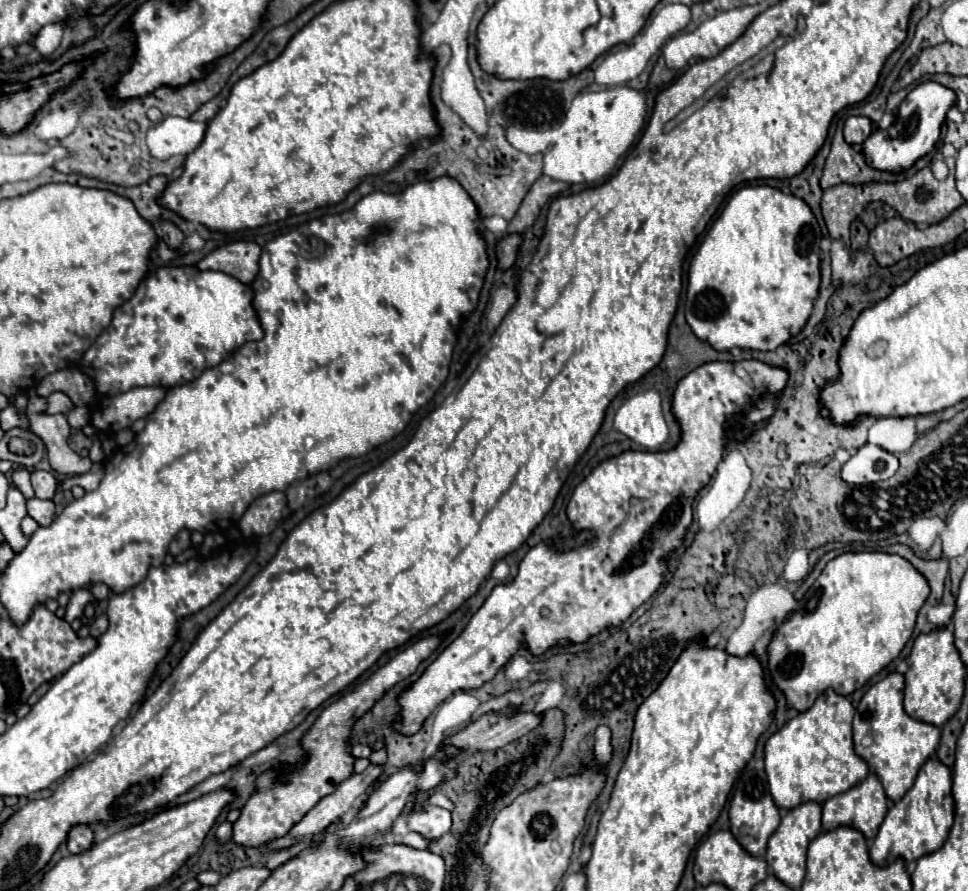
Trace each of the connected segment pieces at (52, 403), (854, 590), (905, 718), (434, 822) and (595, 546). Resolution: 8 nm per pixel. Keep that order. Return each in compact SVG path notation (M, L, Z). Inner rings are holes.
M52 392L48 396L48 414L68 414L72 408L74 404L64 392Z
M844 552L840 556L836 556L834 560L830 560L826 564L826 568L822 570L822 574L816 578L816 582L812 584L812 588L804 594L804 598L800 600L800 608L784 622L780 624L780 628L774 632L772 636L772 642L768 646L768 652L770 652L770 660L768 660L768 672L774 680L774 684L786 694L788 698L788 708L794 708L794 710L808 710L812 706L812 702L826 690L826 688L832 688L834 692L838 694L852 694L856 688L864 686L874 674L878 674L882 668L886 668L900 652L902 648L906 646L906 642L910 640L912 636L912 630L914 630L914 624L916 624L916 616L918 616L918 610L924 606L924 602L928 600L928 594L930 594L930 586L928 586L928 580L902 556L898 554L886 554L886 552Z
M892 672L864 694L854 716L854 750L874 768L884 784L886 796L894 802L912 788L920 766L936 752L940 742L940 730L934 724L920 722L904 712L902 694L904 674Z
M432 804L418 806L416 810L412 810L412 814L406 816L406 820L408 820L408 830L420 834L426 840L440 838L450 830L452 824L450 812Z
M740 360L734 364L708 362L684 376L672 396L672 414L680 424L678 444L660 452L626 450L602 460L576 486L566 508L574 534L588 530L594 532L594 538L572 550L558 550L552 540L542 540L528 550L518 566L516 578L510 584L494 586L462 634L438 654L438 658L416 682L398 694L400 722L392 722L392 728L404 736L416 734L436 706L440 706L448 696L456 690L472 690L490 682L522 646L532 656L542 656L554 646L584 644L608 628L622 626L630 614L664 584L664 578L668 576L668 556L684 544L686 532L692 524L694 500L700 490L710 484L728 442L746 442L748 434L768 426L768 418L776 412L776 394L784 390L784 382L788 382L788 370L760 360ZM542 608L550 610L550 618L542 618Z

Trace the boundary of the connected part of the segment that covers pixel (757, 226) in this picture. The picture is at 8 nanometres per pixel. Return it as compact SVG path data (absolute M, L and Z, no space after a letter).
M744 186L738 192L734 192L730 196L730 200L726 202L724 210L720 212L720 216L714 220L708 234L704 236L698 252L690 260L688 292L686 292L686 320L688 320L690 328L694 330L694 334L700 340L706 340L716 350L730 350L734 346L752 348L752 350L776 350L788 338L796 336L804 328L804 324L812 312L814 298L818 296L818 288L820 288L820 238L822 238L822 234L820 234L818 220L816 220L814 212L810 210L810 206L802 198L796 198L794 194L784 194L770 186Z

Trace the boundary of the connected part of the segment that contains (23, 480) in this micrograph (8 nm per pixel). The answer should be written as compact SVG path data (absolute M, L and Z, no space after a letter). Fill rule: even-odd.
M14 468L12 480L14 480L14 486L16 486L26 498L34 498L34 490L32 490L32 486L30 486L30 472L28 472L26 468Z

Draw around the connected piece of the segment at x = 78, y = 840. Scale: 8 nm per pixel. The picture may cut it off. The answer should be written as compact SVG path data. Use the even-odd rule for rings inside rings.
M74 826L68 834L68 850L70 854L82 854L94 846L94 834L90 826Z

